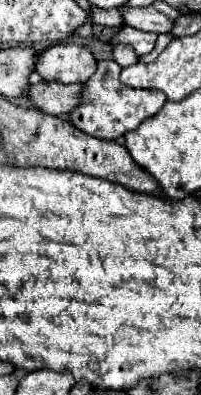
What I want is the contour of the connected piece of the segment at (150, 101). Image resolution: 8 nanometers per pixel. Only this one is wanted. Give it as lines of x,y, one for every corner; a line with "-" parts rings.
99,61
95,75
83,85
79,93
79,105
69,113
69,121
83,133
99,139
117,139
129,129
135,129
143,119
153,117
167,101
159,91
129,89
119,81
121,67
115,61

